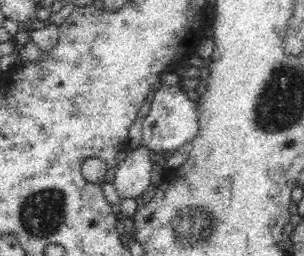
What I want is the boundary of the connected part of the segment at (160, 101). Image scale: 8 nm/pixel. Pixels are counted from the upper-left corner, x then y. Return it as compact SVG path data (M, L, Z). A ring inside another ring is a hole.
M161 84L154 94L149 114L143 122L143 145L149 151L157 153L174 152L187 148L198 133L200 127L197 102L188 98L180 85Z

